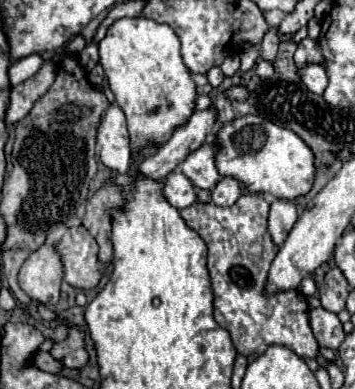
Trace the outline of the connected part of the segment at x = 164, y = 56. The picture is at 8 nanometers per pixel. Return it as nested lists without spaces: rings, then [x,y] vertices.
[[[147,17],[117,19],[99,41],[101,67],[109,87],[123,109],[131,133],[131,147],[137,153],[147,143],[163,145],[173,131],[189,119],[195,107],[195,83],[179,53],[179,39],[165,23]]]

